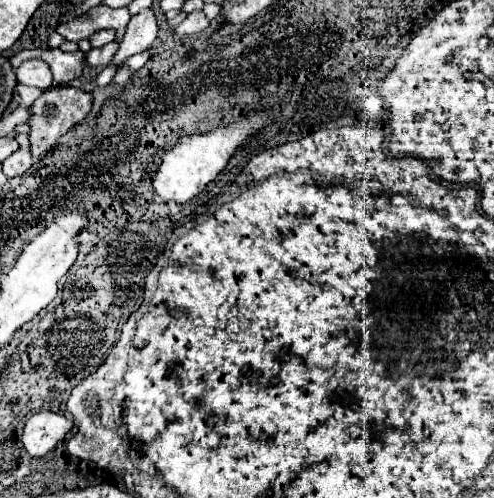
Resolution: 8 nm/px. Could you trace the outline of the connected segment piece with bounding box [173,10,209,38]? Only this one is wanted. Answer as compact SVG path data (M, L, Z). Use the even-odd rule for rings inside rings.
M199 10L199 12L191 12L181 24L177 24L177 26L173 28L173 32L175 32L175 36L185 38L185 36L203 32L207 26L209 26L209 20L207 20L205 14Z

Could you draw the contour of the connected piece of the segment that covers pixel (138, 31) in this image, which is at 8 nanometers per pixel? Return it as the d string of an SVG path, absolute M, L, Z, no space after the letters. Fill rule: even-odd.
M151 10L139 12L127 24L125 36L119 42L119 50L111 58L109 66L121 66L133 54L139 54L139 52L147 50L155 42L155 38L157 38L157 20L155 20L155 14Z

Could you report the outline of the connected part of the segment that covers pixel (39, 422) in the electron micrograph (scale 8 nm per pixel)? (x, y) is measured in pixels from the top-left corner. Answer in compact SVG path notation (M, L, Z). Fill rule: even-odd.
M37 412L33 414L23 428L20 436L24 449L31 456L45 456L59 440L67 436L73 428L73 420L55 412Z

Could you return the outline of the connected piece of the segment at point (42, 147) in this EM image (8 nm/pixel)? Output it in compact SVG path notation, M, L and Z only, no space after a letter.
M55 86L55 88L49 88L45 90L37 100L35 104L31 106L31 118L29 118L29 124L31 124L31 134L29 134L29 142L31 142L31 152L35 158L45 158L51 148L55 146L57 138L63 136L65 132L69 132L75 124L79 124L91 110L91 94L89 92L83 92L79 88L73 88L73 86Z

